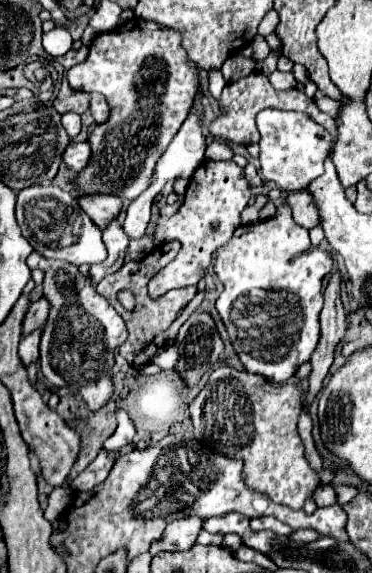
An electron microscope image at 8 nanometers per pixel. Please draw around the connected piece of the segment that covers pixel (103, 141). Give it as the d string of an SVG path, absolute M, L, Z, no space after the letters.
M132 18L110 32L96 34L94 42L90 44L88 58L82 64L72 66L68 70L68 84L70 88L76 88L76 90L104 94L110 104L110 120L104 124L98 124L88 138L92 146L92 160L74 180L74 186L76 186L74 196L116 194L122 200L130 200L130 202L136 196L140 196L150 186L152 172L158 158L164 154L164 150L180 130L182 122L190 114L190 108L198 92L198 78L200 78L198 74L200 74L200 68L190 66L188 54L182 48L180 32L168 26L154 24L152 20Z

